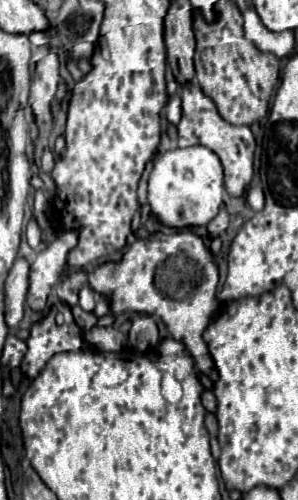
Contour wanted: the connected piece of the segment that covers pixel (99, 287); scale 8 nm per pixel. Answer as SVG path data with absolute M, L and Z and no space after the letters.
M154 232L148 238L138 238L134 244L130 244L120 260L108 260L88 272L88 284L94 292L108 298L110 312L114 316L124 312L158 316L166 324L170 336L182 342L192 354L198 370L216 380L212 358L208 354L206 342L202 340L202 332L218 308L218 266L212 252L196 232Z

